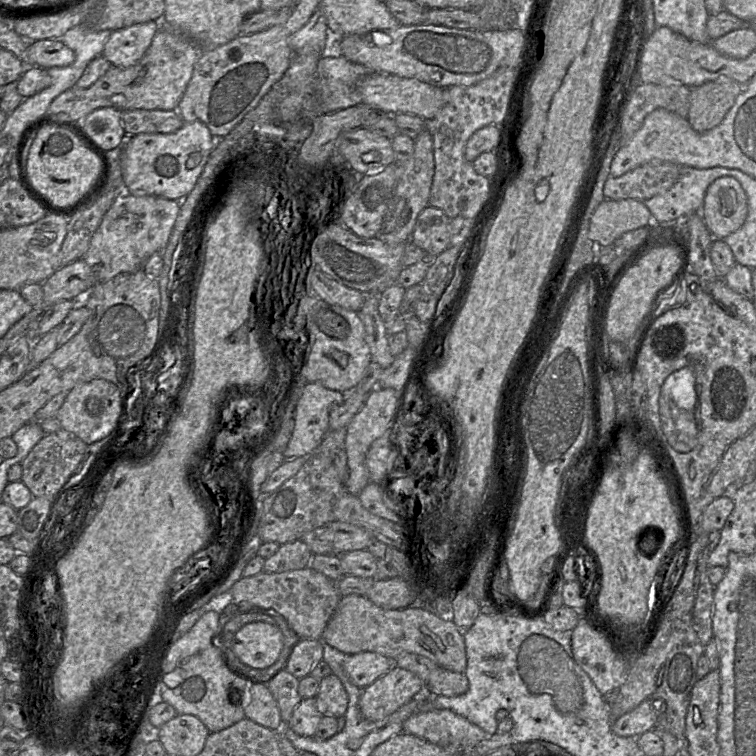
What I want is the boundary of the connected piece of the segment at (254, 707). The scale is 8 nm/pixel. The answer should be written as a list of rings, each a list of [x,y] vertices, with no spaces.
[[[254,679],[247,683],[241,696],[241,706],[245,717],[255,723],[273,731],[283,727],[278,703],[264,679]]]

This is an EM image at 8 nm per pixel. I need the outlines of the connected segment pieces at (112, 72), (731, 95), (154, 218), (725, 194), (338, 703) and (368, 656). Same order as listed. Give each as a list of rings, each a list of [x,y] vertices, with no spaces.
[[[158,29],[143,57],[128,68],[111,65],[89,88],[72,87],[59,94],[45,115],[61,120],[79,120],[98,108],[125,110],[173,110],[182,99],[201,49],[178,30]]]
[[[725,76],[690,88],[688,121],[699,133],[718,126],[742,92],[741,84]]]
[[[126,191],[118,194],[94,232],[87,251],[80,259],[83,259],[95,272],[97,282],[106,282],[120,273],[141,270],[152,253],[164,250],[179,210],[179,203],[173,199],[150,195],[134,195]]]
[[[732,176],[714,180],[706,190],[700,214],[715,238],[724,239],[737,231],[748,214],[747,195],[740,182]]]
[[[333,673],[320,681],[316,697],[316,708],[325,716],[343,717],[349,697],[341,680]]]
[[[360,652],[346,655],[344,670],[352,683],[363,689],[387,674],[394,665],[392,659],[378,652]]]

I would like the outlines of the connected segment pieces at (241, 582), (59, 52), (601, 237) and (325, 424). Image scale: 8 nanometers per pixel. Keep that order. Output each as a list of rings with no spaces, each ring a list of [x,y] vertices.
[[[310,567],[285,572],[262,571],[242,577],[232,586],[231,595],[233,603],[248,601],[262,608],[273,608],[287,619],[301,639],[313,640],[321,640],[341,598],[334,581]]]
[[[58,39],[29,41],[25,51],[25,67],[66,67],[75,61],[75,53]]]
[[[605,198],[590,219],[588,236],[597,247],[605,247],[625,232],[652,225],[653,216],[643,201]]]
[[[318,382],[307,383],[295,408],[295,425],[284,451],[285,460],[297,457],[308,457],[320,446],[324,436],[329,430],[329,414],[333,408],[340,406],[345,400],[345,395],[339,391],[326,388]]]

